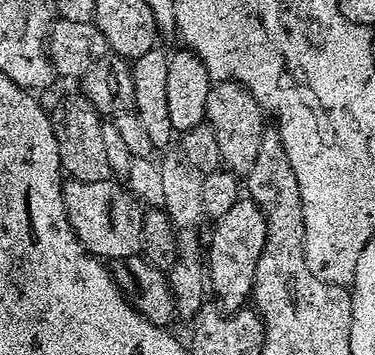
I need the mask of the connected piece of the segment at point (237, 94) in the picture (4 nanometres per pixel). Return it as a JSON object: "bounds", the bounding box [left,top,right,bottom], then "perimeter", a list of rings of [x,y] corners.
{"bounds":[205,82,265,178],"perimeter":[[[235,82],[213,83],[211,90],[206,94],[205,121],[214,130],[214,142],[218,142],[220,159],[223,167],[237,178],[247,177],[248,172],[254,166],[254,162],[260,159],[264,140],[265,113],[251,94]]]}

